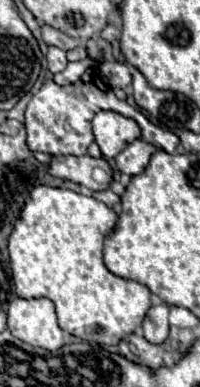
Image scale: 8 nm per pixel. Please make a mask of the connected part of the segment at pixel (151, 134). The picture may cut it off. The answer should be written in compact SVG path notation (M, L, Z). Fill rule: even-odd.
M86 70L84 76L70 84L70 86L56 86L54 80L48 80L42 84L42 88L32 96L26 110L26 132L28 132L28 148L32 152L46 152L46 154L74 154L84 156L88 146L94 142L92 134L92 118L99 110L118 112L126 118L132 118L138 122L142 134L140 138L154 144L156 148L166 150L168 154L174 154L178 150L178 136L154 126L138 108L132 108L128 102L122 102L114 96L112 88L106 86L100 80L100 74L96 70ZM56 130L56 132L54 132Z

